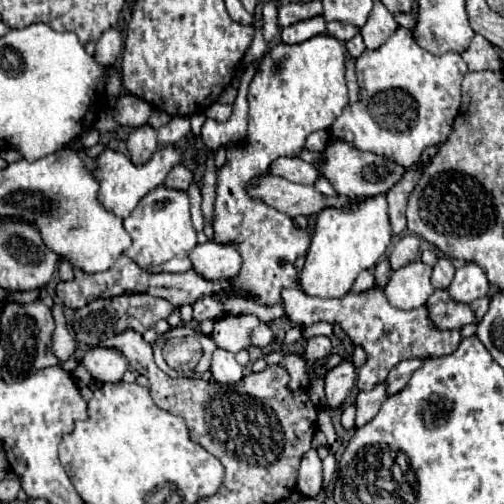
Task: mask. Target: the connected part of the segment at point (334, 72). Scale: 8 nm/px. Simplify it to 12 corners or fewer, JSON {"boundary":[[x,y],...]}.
{"boundary":[[345,45],[271,47],[247,137],[217,173],[215,241],[237,243],[239,293],[297,287],[309,231],[249,195],[349,103]]}

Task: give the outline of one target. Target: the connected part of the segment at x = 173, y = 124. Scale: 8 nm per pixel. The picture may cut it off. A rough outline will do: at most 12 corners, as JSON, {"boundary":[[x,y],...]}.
{"boundary":[[189,117],[159,127],[159,143],[175,145],[189,133]]}

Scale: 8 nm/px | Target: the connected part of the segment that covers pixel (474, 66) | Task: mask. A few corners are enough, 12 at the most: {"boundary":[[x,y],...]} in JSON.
{"boundary":[[475,35],[463,53],[469,71],[501,71],[499,51]]}

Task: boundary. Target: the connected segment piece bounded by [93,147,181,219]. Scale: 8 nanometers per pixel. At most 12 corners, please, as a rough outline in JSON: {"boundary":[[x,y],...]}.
{"boundary":[[175,147],[135,165],[105,149],[93,167],[97,199],[125,219],[181,163]]}

